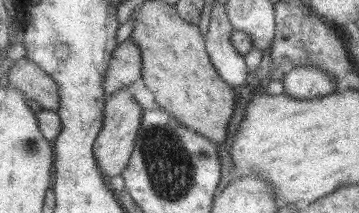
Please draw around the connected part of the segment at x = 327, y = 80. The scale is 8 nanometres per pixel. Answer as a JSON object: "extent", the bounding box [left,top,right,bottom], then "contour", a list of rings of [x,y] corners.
{"extent":[283,65,341,99],"contour":[[[302,65],[283,75],[283,93],[294,99],[324,97],[338,91],[341,86],[333,81],[324,69]]]}

